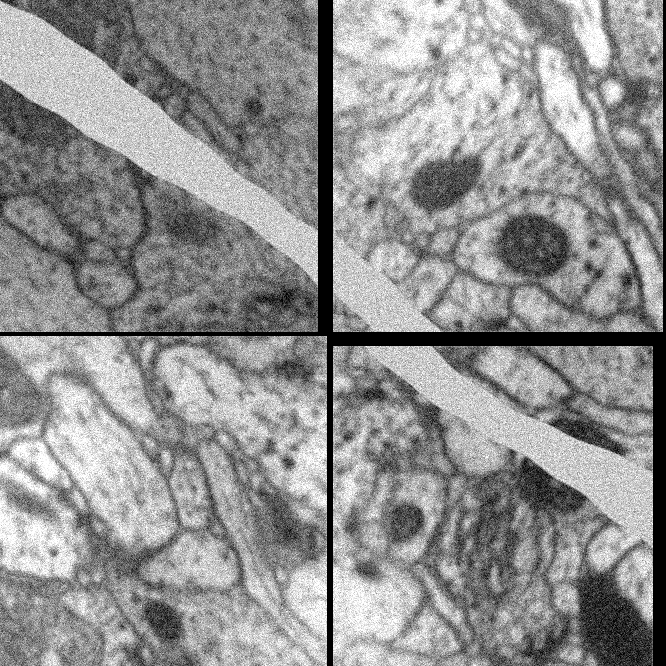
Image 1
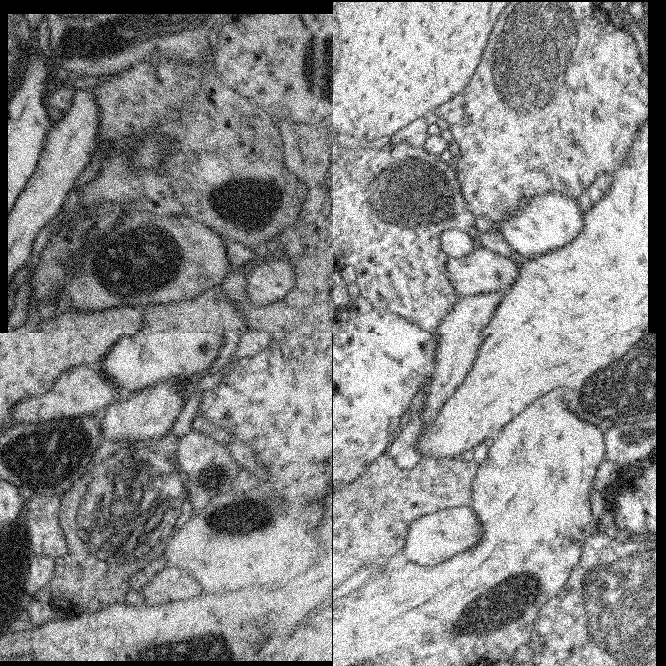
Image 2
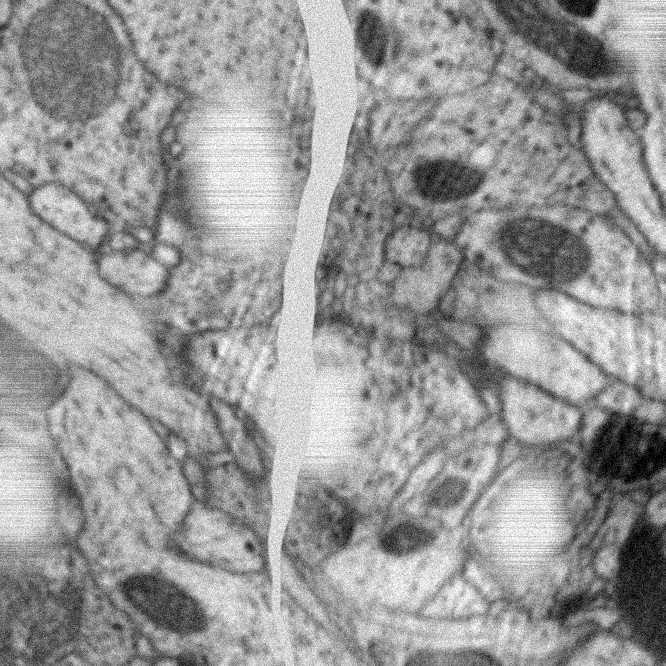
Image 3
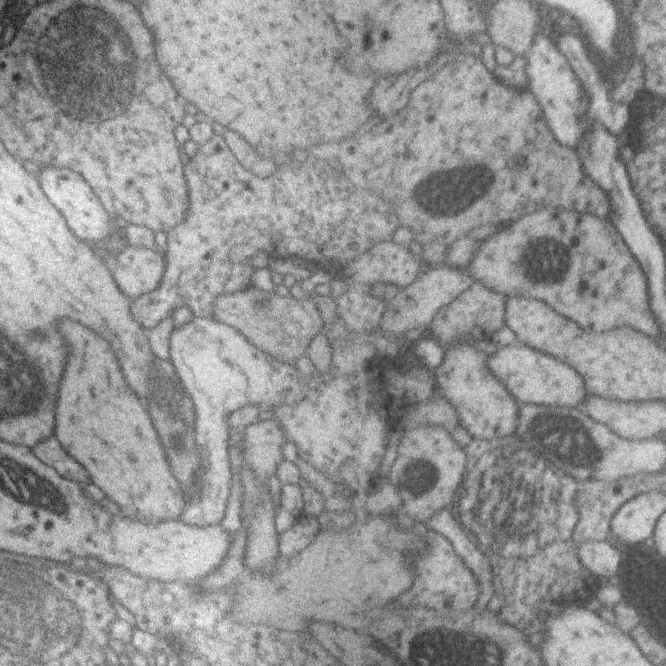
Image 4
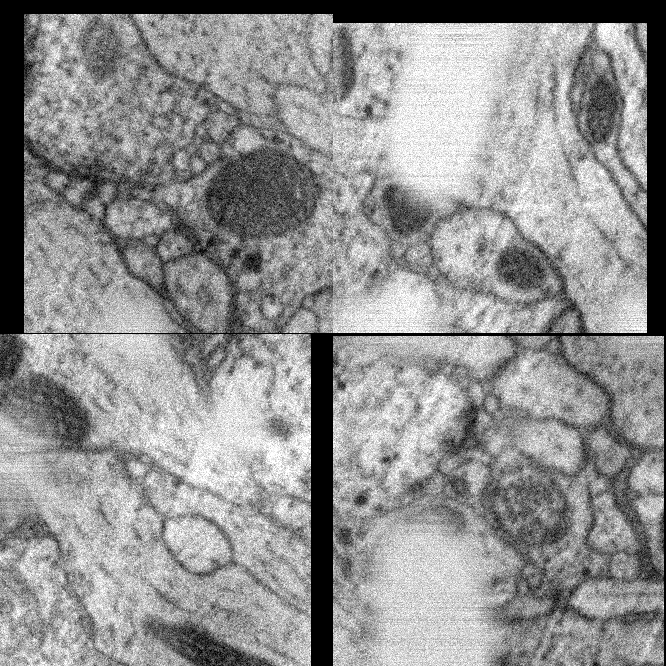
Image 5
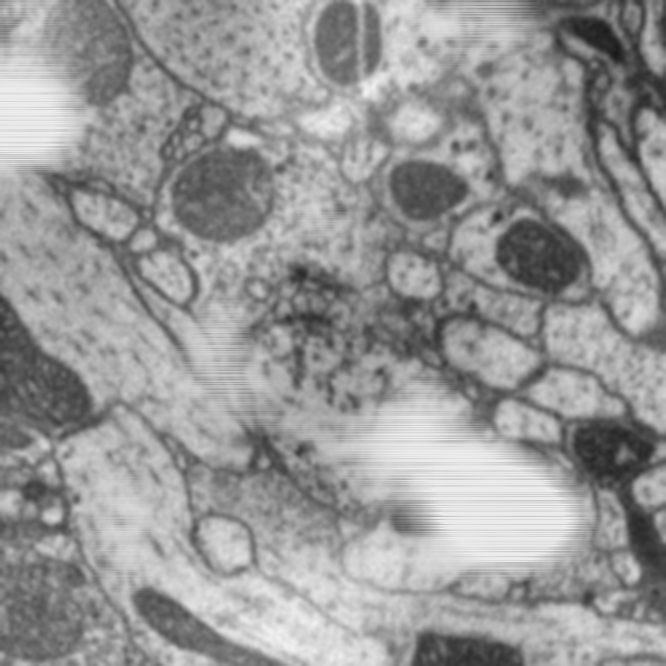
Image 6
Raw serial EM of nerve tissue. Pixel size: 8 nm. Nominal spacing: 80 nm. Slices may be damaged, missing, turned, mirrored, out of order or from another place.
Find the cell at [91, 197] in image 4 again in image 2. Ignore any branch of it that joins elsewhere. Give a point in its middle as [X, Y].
[545, 225]

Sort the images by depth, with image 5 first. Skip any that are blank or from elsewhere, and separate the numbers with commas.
5, 6, 2, 3, 1, 4

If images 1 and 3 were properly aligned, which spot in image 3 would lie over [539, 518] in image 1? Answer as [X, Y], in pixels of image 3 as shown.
[592, 483]

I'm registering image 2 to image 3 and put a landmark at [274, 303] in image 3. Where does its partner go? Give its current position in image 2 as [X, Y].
[365, 288]

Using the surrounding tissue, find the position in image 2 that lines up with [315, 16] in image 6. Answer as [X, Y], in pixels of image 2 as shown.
[336, 34]

